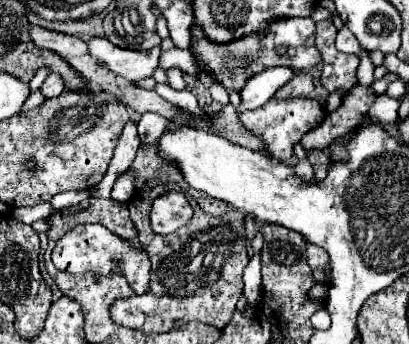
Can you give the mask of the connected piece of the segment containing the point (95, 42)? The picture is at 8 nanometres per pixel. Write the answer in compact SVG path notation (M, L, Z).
M92 37L88 41L88 51L92 59L128 81L150 77L158 67L160 57L160 47L148 51L128 51L112 45L106 37Z

